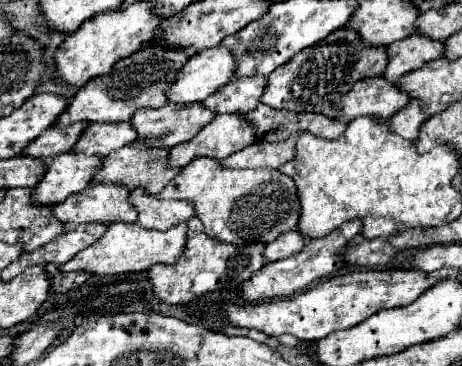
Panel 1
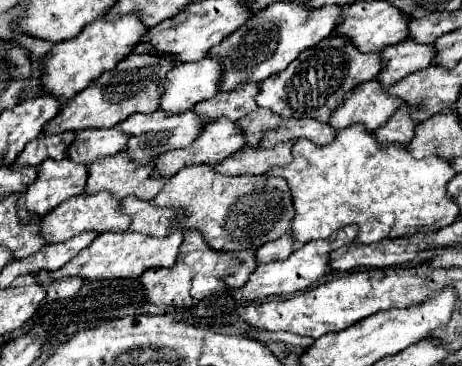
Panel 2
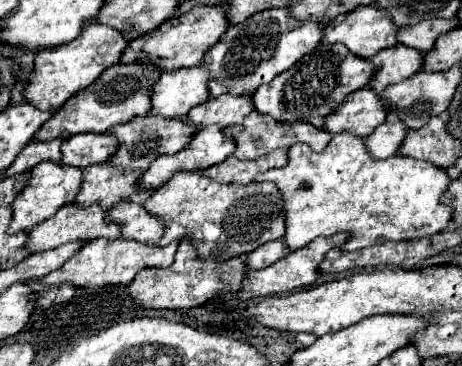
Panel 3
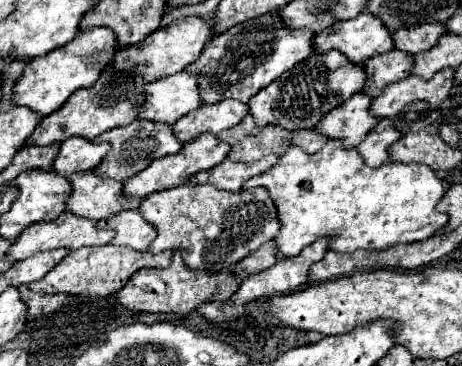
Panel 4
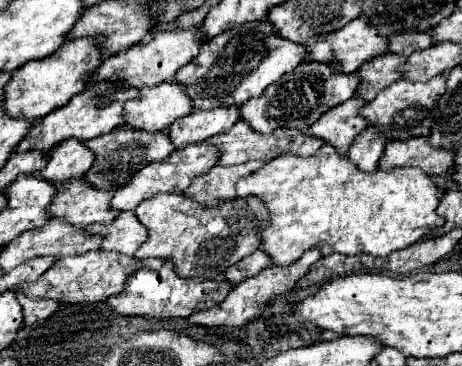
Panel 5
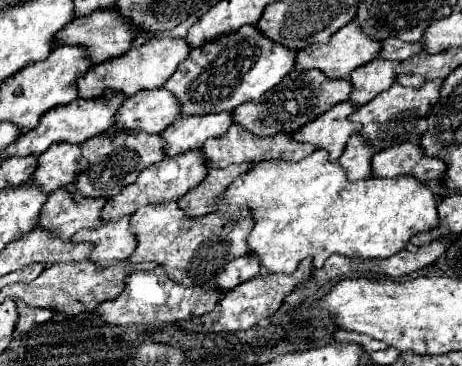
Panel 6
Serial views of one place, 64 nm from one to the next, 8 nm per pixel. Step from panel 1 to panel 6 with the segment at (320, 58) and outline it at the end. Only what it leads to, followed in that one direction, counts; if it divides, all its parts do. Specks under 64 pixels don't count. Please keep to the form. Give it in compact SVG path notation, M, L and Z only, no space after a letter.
M302 70L302 72L290 72L284 76L280 84L276 84L272 90L268 90L258 104L244 102L238 108L234 108L232 116L236 124L242 124L256 136L272 136L276 132L296 132L296 128L302 128L304 124L316 120L316 116L330 110L334 104L340 104L348 100L352 92L350 80L332 80L320 70Z

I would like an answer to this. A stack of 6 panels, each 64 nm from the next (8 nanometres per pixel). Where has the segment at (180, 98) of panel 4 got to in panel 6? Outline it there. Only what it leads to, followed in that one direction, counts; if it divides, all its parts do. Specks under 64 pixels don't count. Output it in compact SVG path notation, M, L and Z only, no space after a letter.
M164 86L140 90L122 104L120 112L116 114L116 128L112 128L110 134L118 130L160 134L182 116L180 106L180 100Z

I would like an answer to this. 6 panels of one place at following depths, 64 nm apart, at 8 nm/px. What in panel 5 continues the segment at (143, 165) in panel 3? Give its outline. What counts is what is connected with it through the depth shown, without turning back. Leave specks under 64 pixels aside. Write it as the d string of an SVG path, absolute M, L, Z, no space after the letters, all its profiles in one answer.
M120 126L104 136L88 140L88 148L92 148L96 152L96 160L94 160L92 168L86 172L86 178L92 180L92 184L96 184L96 188L114 188L114 186L120 188L132 178L132 174L136 170L142 170L146 164L150 164L154 160L164 160L166 156L170 156L176 150L176 146L172 144L166 130L144 132L144 130L130 128L130 126Z

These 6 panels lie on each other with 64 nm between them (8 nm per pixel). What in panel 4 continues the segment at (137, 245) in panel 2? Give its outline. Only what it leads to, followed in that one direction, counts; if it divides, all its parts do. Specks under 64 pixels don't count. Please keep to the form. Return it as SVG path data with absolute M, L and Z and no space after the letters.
M114 244L86 246L86 248L72 250L54 270L50 270L44 278L32 282L30 288L36 292L48 292L48 294L66 292L66 294L80 294L80 296L108 296L124 288L130 276L140 268L168 268L172 254L174 254L172 250L152 254L146 250L134 250L126 246L114 246Z

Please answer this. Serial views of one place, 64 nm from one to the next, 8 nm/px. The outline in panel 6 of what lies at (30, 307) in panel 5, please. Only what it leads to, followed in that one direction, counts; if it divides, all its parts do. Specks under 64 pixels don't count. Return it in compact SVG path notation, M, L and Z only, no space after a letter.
M16 300L16 306L18 306L18 314L20 314L20 320L16 324L18 332L26 334L32 328L32 324L42 324L42 322L52 318L50 308L30 308L22 300Z

